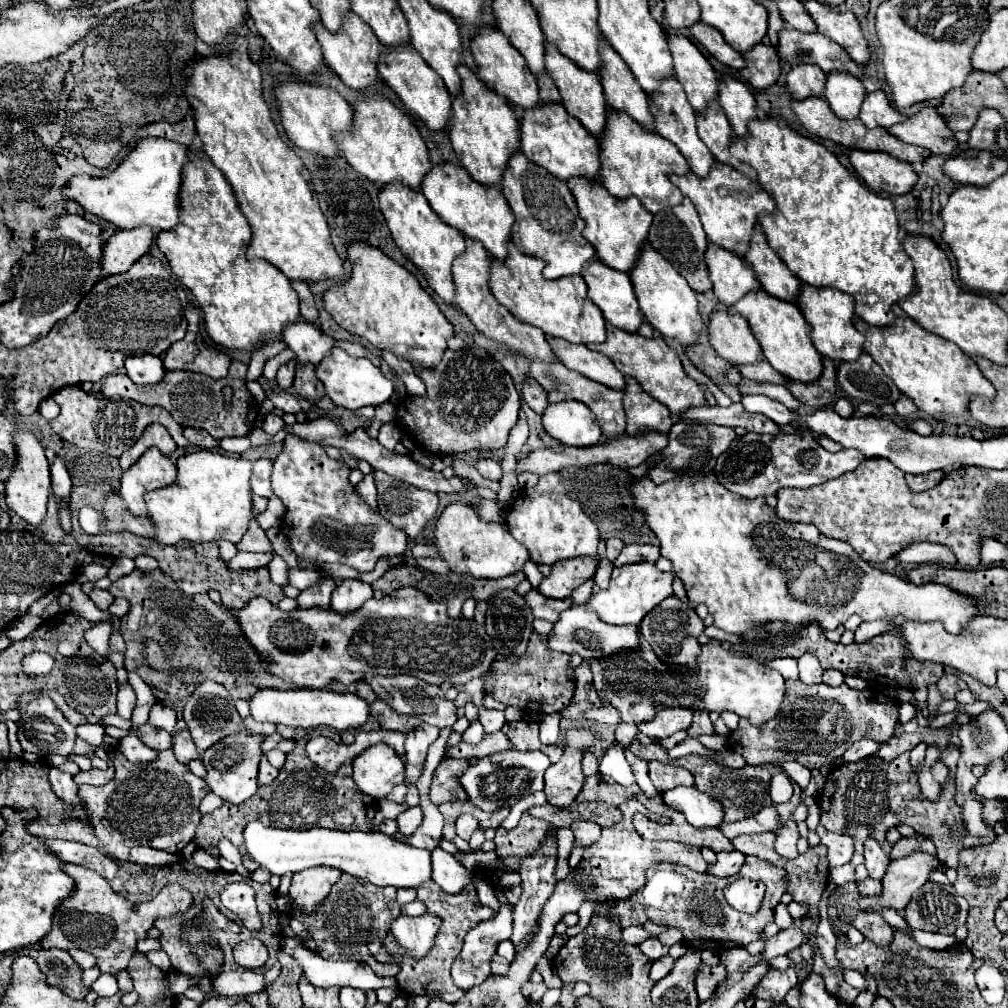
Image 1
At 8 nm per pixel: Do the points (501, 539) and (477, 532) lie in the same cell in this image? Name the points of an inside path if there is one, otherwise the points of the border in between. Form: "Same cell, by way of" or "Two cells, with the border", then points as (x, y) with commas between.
Same cell, by way of (487, 537)

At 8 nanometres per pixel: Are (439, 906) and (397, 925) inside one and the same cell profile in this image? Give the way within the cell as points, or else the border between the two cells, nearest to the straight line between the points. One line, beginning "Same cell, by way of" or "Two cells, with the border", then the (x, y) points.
Two cells, with the border (407, 954), (411, 955), (415, 961), (418, 961), (427, 956), (430, 948), (434, 945), (436, 934), (441, 926), (441, 920), (437, 916), (427, 913)

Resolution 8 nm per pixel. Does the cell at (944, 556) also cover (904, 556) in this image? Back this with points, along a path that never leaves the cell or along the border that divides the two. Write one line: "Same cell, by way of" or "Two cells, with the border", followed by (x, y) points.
Same cell, by way of (924, 554)

